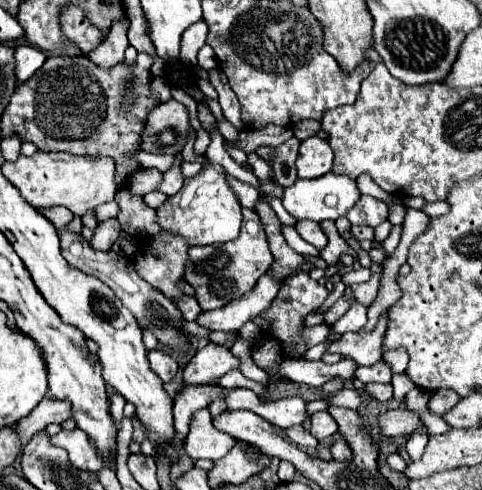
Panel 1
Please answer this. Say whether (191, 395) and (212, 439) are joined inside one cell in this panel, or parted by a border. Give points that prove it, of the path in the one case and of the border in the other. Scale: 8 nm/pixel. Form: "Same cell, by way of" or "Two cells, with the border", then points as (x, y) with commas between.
Two cells, with the border (185, 441), (186, 436), (189, 432), (191, 417), (193, 417), (193, 415), (197, 413), (198, 410), (207, 409)

